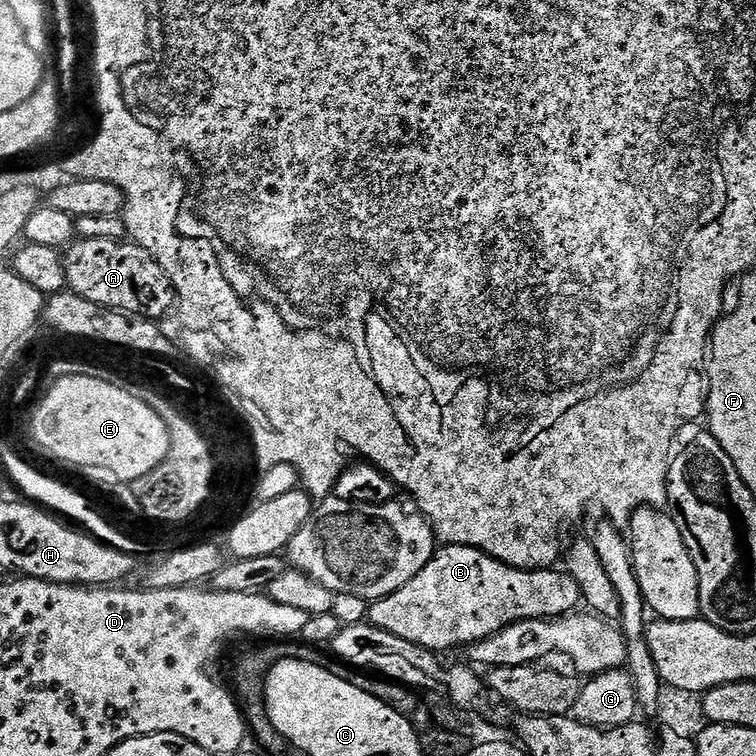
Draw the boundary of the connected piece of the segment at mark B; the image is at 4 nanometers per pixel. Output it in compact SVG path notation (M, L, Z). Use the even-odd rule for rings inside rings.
M449 544L441 547L432 561L410 582L391 595L373 601L369 605L367 619L382 631L418 646L431 648L437 654L444 654L447 648L463 649L467 645L477 644L479 640L490 638L519 620L555 620L570 616L581 604L578 582L574 582L574 578L570 578L566 571L555 567L531 570L512 568L477 548Z

